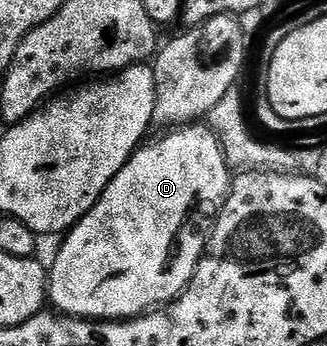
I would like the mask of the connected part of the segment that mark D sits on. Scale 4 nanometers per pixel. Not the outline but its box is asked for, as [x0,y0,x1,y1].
[47,122,231,322]

